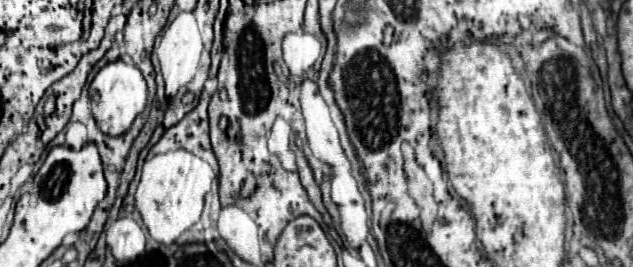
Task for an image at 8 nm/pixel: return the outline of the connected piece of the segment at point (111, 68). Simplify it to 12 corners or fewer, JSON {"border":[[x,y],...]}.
{"border":[[124,60],[90,84],[92,114],[108,136],[124,134],[146,106],[146,80]]}

